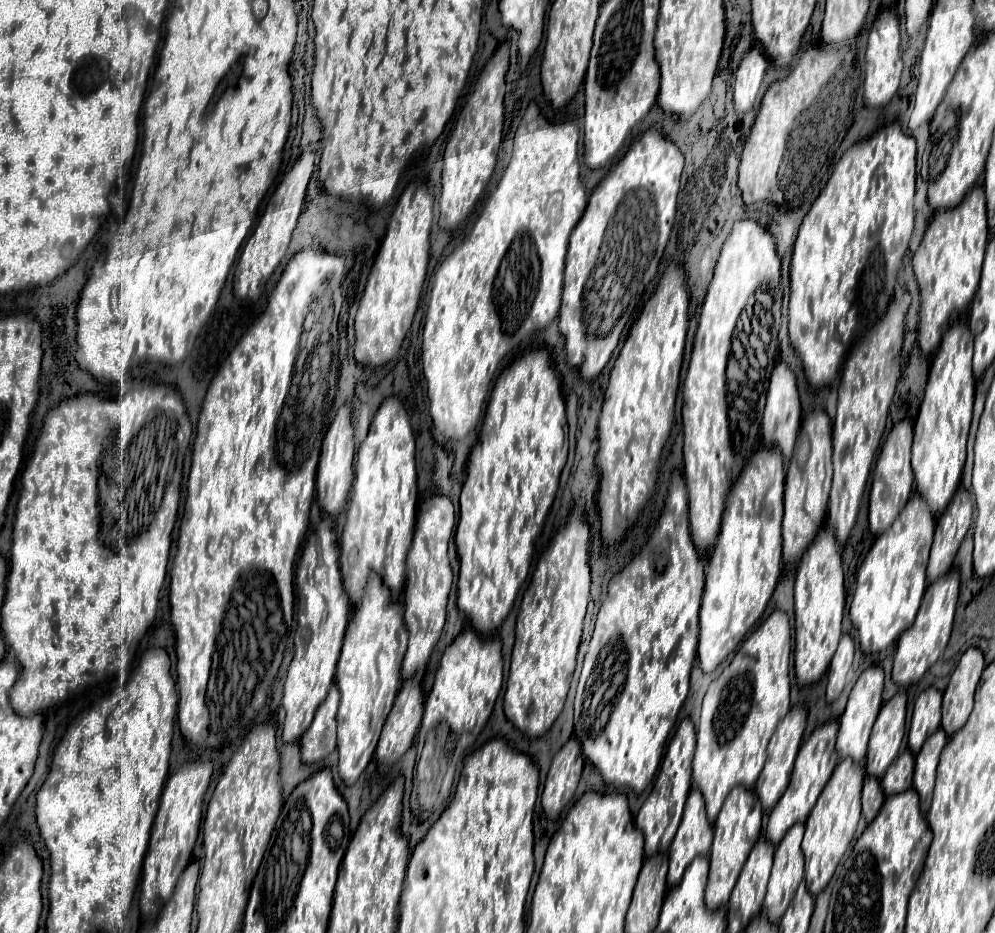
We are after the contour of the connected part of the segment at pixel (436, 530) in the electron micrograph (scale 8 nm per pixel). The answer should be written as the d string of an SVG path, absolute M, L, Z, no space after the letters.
M430 496L422 502L414 540L408 552L408 580L404 590L404 622L410 634L408 650L402 662L402 676L412 678L416 672L424 670L428 658L442 634L446 622L446 602L452 586L452 570L448 562L448 542L454 532L454 506L444 496Z

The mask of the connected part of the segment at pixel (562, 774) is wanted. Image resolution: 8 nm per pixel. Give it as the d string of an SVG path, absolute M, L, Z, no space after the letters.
M570 738L554 756L542 792L542 808L550 820L556 820L562 814L564 806L574 796L576 786L580 782L582 766L584 766L584 756L580 742Z

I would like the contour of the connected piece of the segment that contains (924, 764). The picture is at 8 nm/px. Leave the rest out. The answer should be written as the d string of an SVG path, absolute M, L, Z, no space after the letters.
M938 728L922 746L920 754L916 756L916 772L914 772L914 788L920 796L920 808L924 814L930 810L934 782L936 782L936 766L940 760L940 752L946 746L948 736L942 728Z

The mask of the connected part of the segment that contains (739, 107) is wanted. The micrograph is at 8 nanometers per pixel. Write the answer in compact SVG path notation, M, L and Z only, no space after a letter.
M754 46L740 62L740 68L736 72L734 80L734 104L736 112L748 112L754 106L754 100L758 96L764 72L766 72L768 60L760 52L758 46Z

